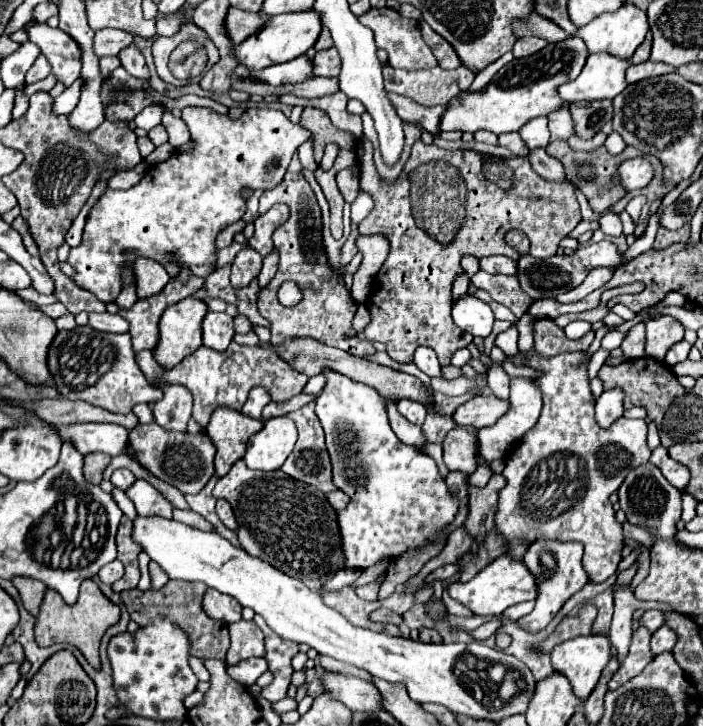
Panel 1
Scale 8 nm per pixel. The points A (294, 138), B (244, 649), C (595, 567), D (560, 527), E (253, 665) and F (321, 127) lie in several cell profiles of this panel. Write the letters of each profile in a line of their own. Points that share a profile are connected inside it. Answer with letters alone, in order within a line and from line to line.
A
B
C D
E
F

